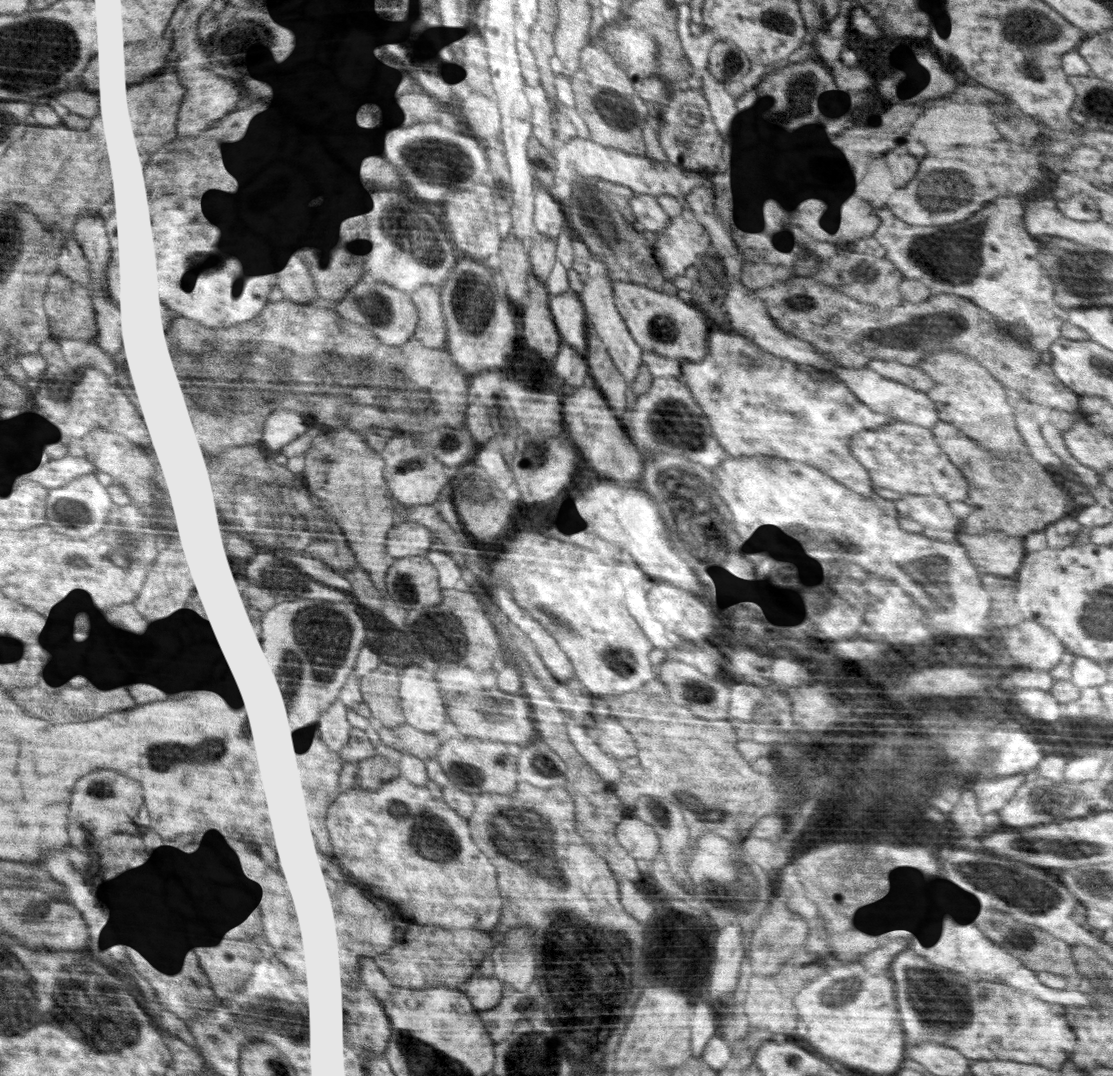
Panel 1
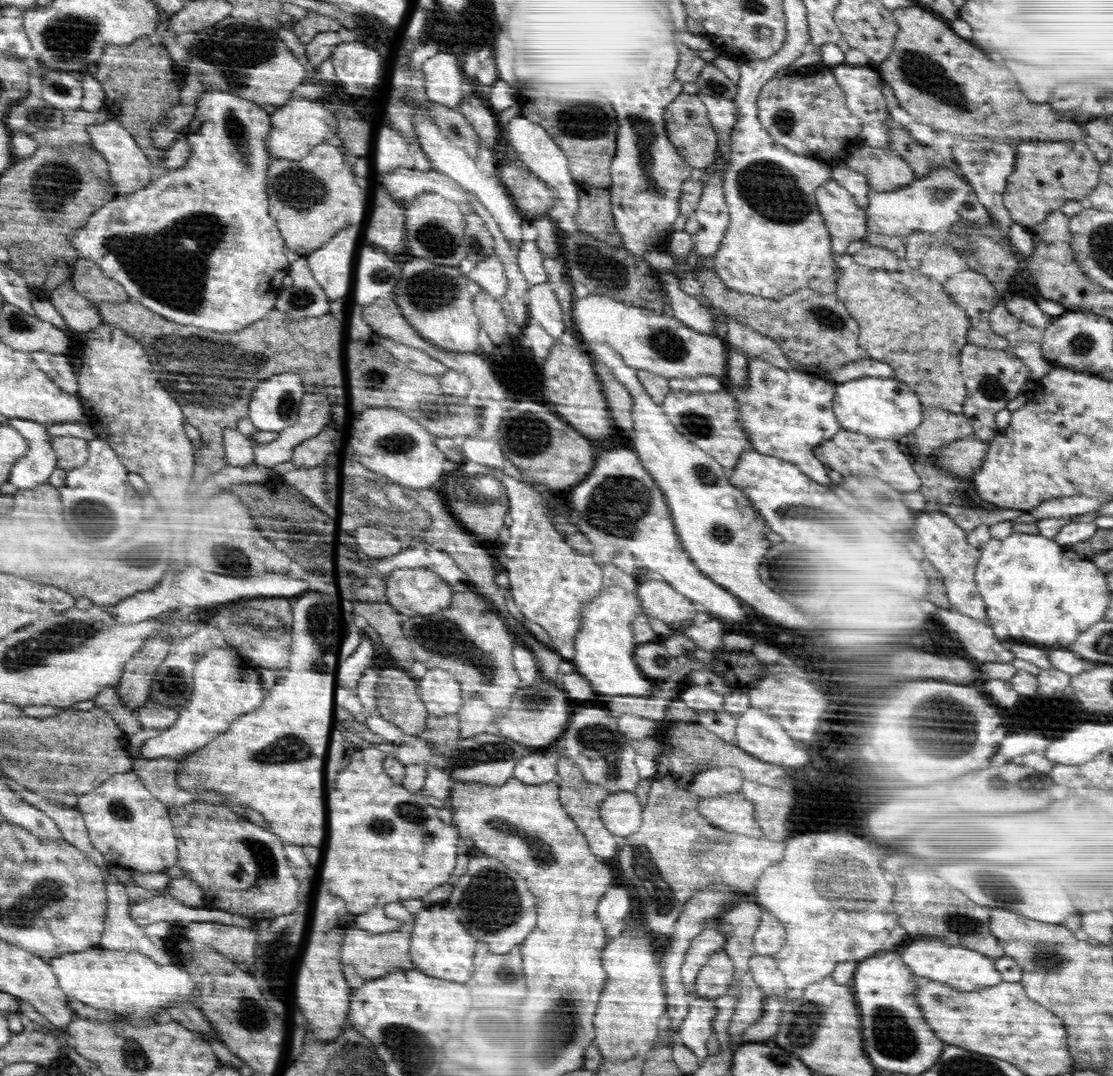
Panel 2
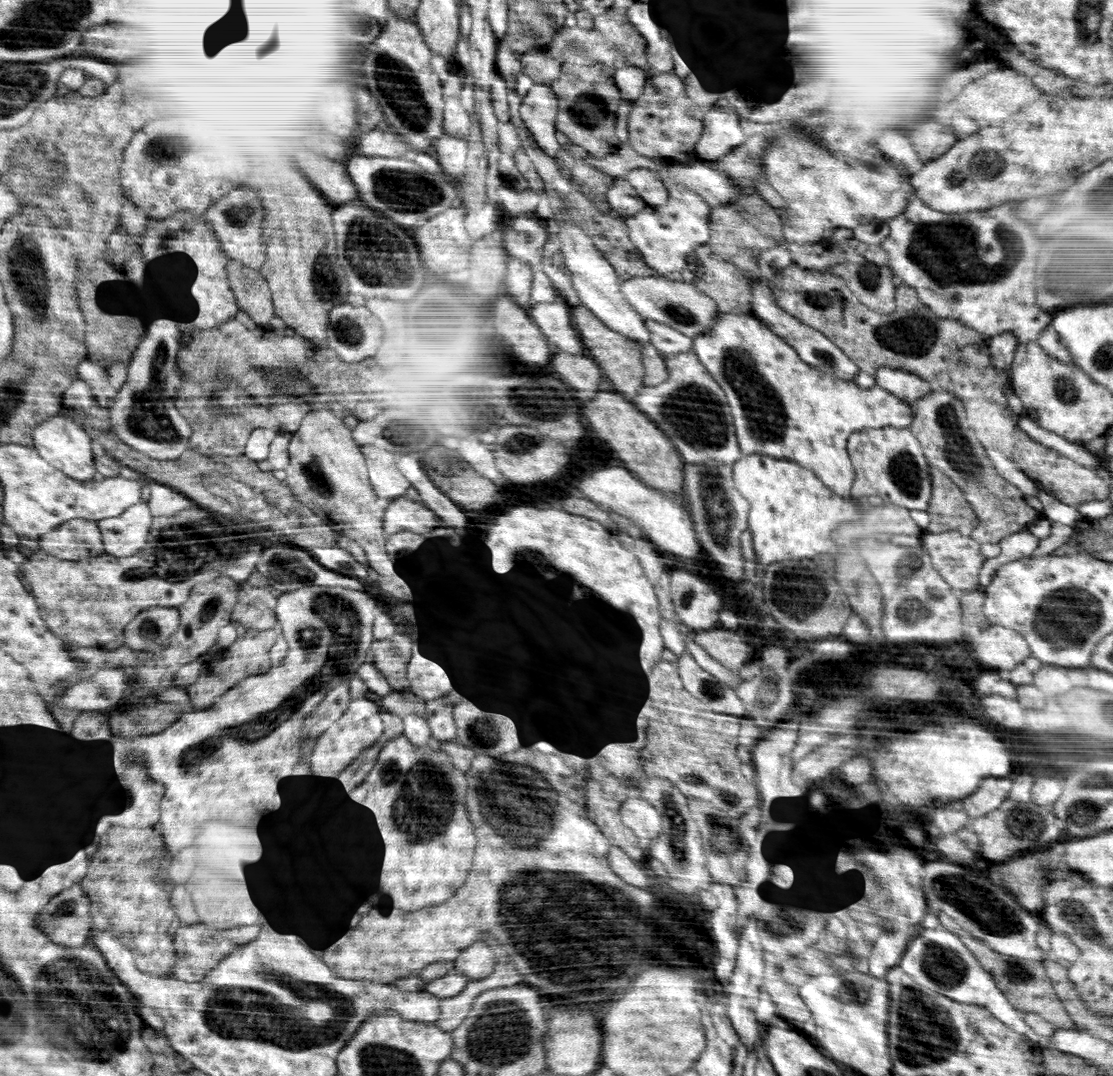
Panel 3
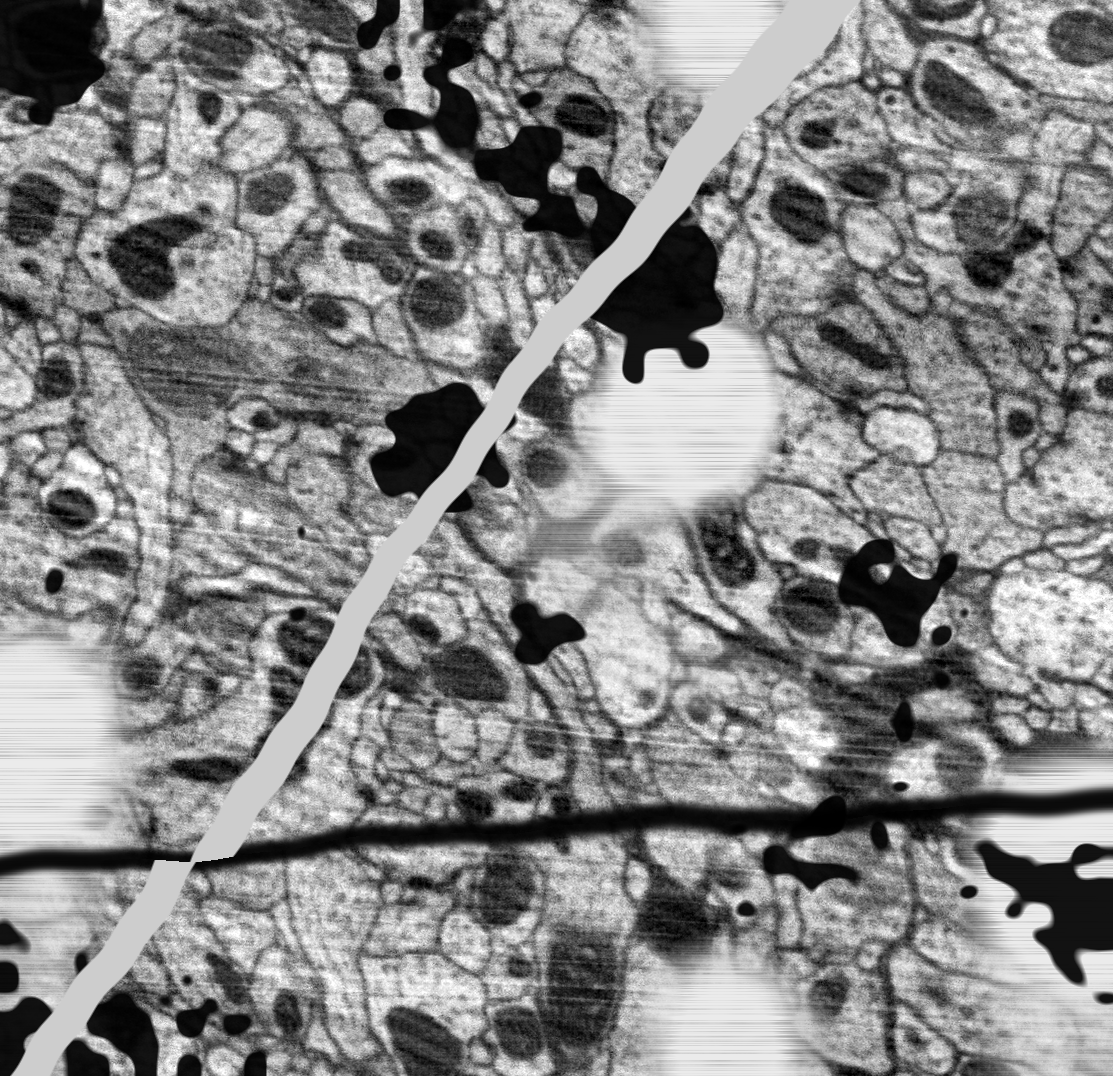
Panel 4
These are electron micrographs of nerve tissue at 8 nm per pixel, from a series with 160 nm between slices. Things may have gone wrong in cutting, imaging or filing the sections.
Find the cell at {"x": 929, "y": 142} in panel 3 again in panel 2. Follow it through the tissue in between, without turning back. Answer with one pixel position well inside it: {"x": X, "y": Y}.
{"x": 884, "y": 170}

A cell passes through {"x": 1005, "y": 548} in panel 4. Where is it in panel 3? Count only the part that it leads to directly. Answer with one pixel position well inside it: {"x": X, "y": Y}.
{"x": 949, "y": 509}

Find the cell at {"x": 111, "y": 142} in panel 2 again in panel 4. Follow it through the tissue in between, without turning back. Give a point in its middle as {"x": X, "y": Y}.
{"x": 116, "y": 179}

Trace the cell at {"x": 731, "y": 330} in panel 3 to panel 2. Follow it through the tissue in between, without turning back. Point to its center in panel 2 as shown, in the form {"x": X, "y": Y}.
{"x": 786, "y": 413}

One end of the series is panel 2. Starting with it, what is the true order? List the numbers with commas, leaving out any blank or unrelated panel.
2, 4, 1, 3

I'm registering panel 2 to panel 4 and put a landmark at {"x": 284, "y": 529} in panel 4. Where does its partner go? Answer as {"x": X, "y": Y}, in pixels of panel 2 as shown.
{"x": 308, "y": 528}

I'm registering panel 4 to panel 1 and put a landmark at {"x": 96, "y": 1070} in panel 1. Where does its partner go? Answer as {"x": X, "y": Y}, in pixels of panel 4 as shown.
{"x": 116, "y": 1061}

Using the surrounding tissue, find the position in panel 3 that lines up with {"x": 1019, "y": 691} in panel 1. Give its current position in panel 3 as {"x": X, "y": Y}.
{"x": 984, "y": 695}

